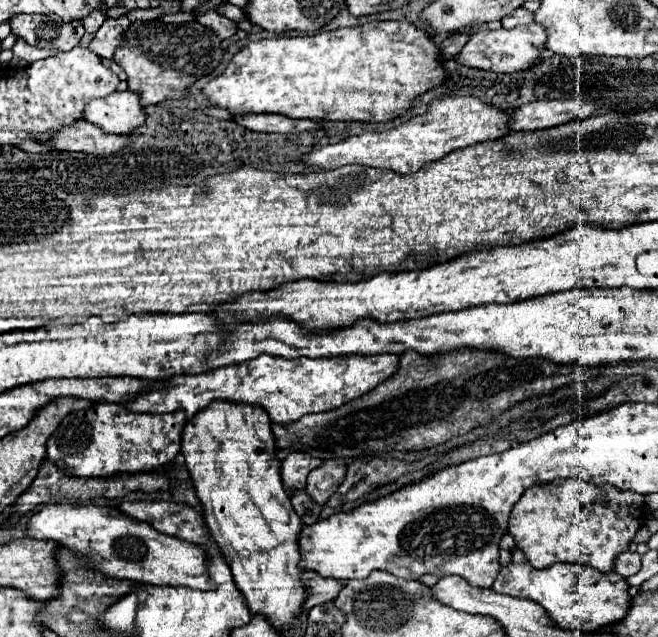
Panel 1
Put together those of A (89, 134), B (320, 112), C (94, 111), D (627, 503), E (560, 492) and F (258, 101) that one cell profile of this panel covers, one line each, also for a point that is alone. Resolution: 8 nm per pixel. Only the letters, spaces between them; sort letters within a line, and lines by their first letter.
A
B F
C
D E

